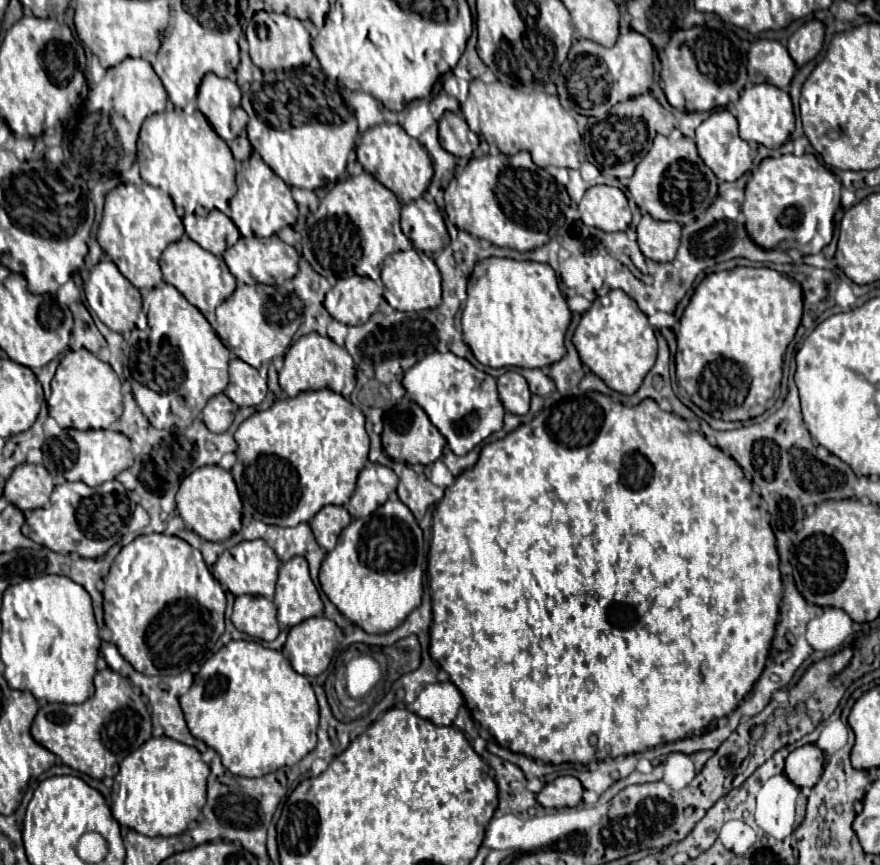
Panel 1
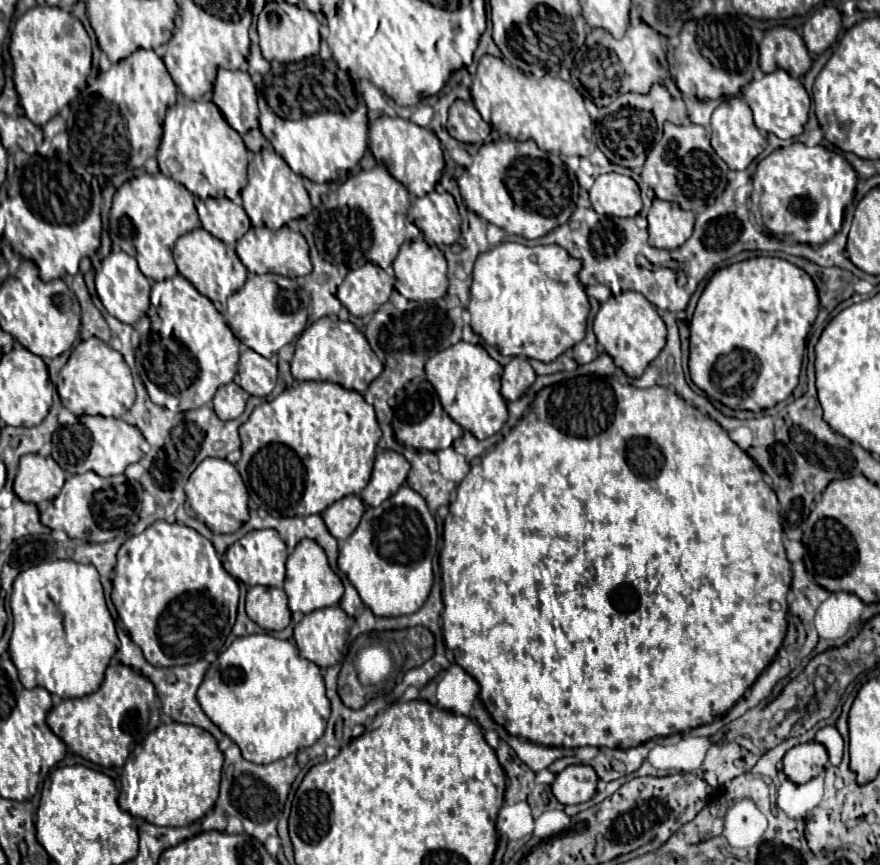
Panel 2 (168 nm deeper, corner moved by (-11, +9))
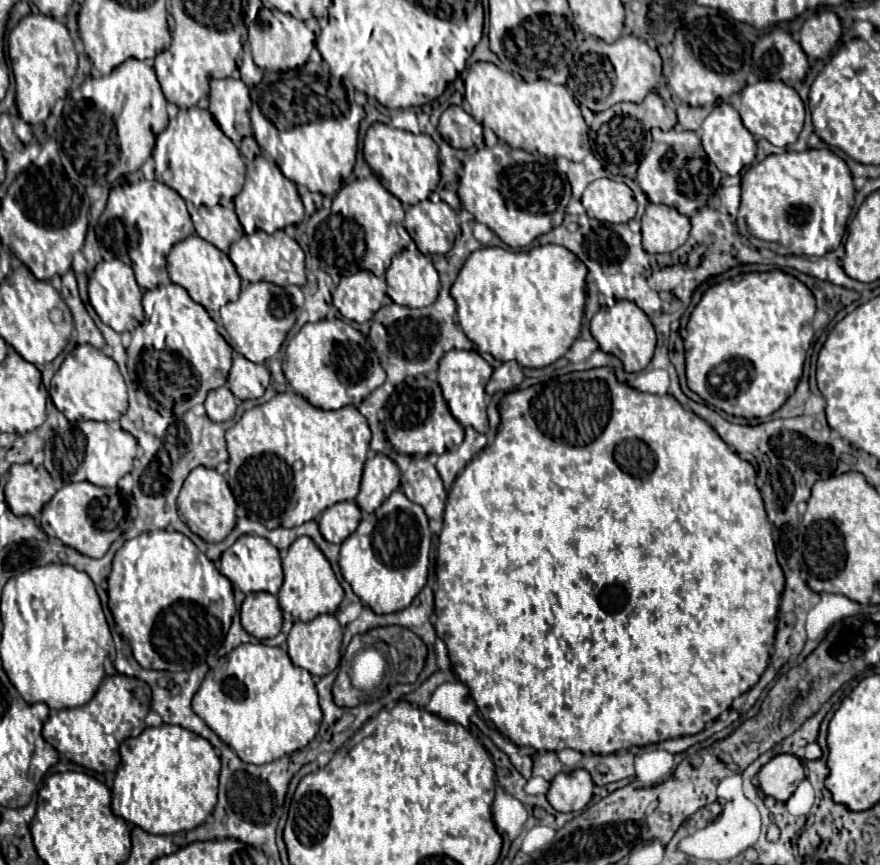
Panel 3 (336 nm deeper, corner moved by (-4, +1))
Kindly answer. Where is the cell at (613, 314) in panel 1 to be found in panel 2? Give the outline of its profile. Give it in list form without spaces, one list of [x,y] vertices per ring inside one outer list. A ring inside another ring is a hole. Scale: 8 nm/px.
[[[624,291],[616,297],[610,297],[594,319],[594,333],[614,363],[634,379],[642,375],[642,371],[658,357],[666,343],[666,325],[662,317],[658,315],[656,307],[636,291]]]

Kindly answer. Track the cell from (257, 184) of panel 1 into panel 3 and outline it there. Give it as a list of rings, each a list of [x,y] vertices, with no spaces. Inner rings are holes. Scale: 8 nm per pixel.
[[[252,136],[245,137],[241,141],[239,152],[243,157],[253,160],[246,169],[243,191],[235,197],[237,217],[239,217],[245,233],[249,235],[255,229],[263,229],[265,233],[275,233],[279,229],[285,229],[287,225],[301,223],[305,217],[305,209],[303,209],[303,203],[301,203],[295,183],[283,177],[283,173],[279,171],[275,161],[257,157],[261,155],[261,148]]]

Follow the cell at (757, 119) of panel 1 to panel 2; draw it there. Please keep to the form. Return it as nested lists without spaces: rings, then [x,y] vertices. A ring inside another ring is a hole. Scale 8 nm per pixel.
[[[776,69],[764,75],[760,81],[752,81],[742,89],[742,99],[754,113],[754,123],[766,133],[774,133],[780,139],[798,137],[808,121],[810,97],[798,79],[792,79],[784,69]]]

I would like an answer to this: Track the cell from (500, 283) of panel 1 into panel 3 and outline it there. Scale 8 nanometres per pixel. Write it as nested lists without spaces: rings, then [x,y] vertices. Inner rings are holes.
[[[543,245],[531,251],[507,251],[501,247],[477,249],[467,257],[451,287],[459,325],[477,345],[479,353],[489,353],[499,361],[517,361],[521,367],[547,367],[563,357],[579,337],[585,307],[585,275],[587,267],[561,245]]]

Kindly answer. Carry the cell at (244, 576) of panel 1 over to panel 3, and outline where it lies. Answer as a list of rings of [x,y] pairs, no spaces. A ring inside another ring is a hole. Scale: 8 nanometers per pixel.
[[[241,535],[223,555],[219,571],[233,583],[233,587],[241,589],[243,593],[257,593],[267,591],[271,595],[277,595],[277,591],[283,585],[283,569],[281,569],[281,557],[279,551],[259,535]]]

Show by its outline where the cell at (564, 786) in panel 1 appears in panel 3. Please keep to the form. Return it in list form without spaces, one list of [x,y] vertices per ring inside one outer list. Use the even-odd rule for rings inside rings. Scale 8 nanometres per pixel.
[[[585,769],[559,773],[547,791],[547,799],[557,811],[581,811],[593,795],[593,781]]]

